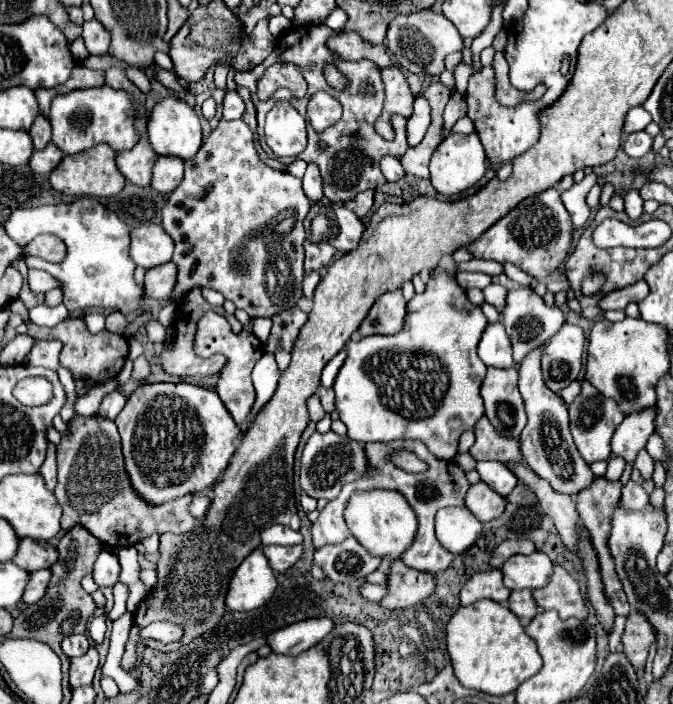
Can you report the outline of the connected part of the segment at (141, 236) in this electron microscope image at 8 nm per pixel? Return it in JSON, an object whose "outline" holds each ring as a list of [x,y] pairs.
{"outline":[[[142,225],[132,229],[132,245],[130,257],[136,265],[144,269],[152,269],[164,265],[172,259],[174,241],[168,237],[162,225]]]}

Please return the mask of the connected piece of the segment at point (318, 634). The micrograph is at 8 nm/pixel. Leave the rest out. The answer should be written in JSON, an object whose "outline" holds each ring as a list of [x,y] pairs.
{"outline":[[[328,617],[304,619],[272,631],[266,637],[266,641],[274,653],[300,655],[302,651],[318,645],[332,629],[334,629],[334,621]]]}

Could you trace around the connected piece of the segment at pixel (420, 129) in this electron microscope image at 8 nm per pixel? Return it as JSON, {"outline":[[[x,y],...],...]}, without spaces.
{"outline":[[[418,95],[414,101],[414,115],[406,123],[406,137],[410,147],[416,147],[422,141],[428,125],[430,125],[430,105],[422,95]]]}

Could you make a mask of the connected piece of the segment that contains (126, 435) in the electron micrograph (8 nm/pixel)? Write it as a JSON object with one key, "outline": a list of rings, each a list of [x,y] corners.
{"outline":[[[152,383],[138,387],[126,401],[126,407],[116,417],[122,437],[124,467],[130,477],[132,491],[148,505],[162,505],[188,493],[204,491],[214,485],[234,455],[234,441],[240,437],[240,427],[216,395],[216,391],[196,387],[190,383]]]}

